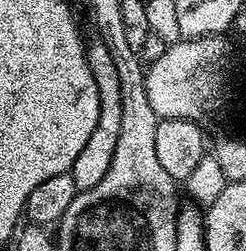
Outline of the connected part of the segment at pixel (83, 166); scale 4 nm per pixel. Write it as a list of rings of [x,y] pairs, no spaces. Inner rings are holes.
[[[94,39],[93,43],[90,41],[86,45],[85,63],[88,64],[92,80],[96,84],[96,91],[99,94],[99,118],[96,120],[94,132],[91,132],[90,139],[79,152],[79,156],[75,158],[75,164],[70,170],[79,192],[86,191],[87,188],[95,188],[96,184],[103,180],[104,173],[110,168],[111,159],[115,154],[116,141],[119,140],[120,117],[123,116],[119,75],[116,72],[116,65],[112,62],[111,52],[101,39]]]

